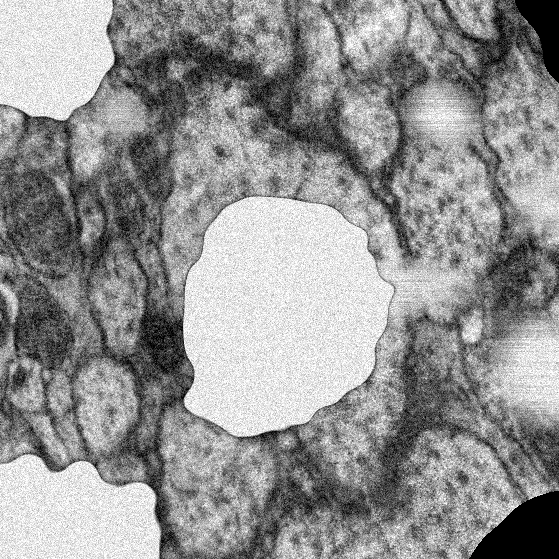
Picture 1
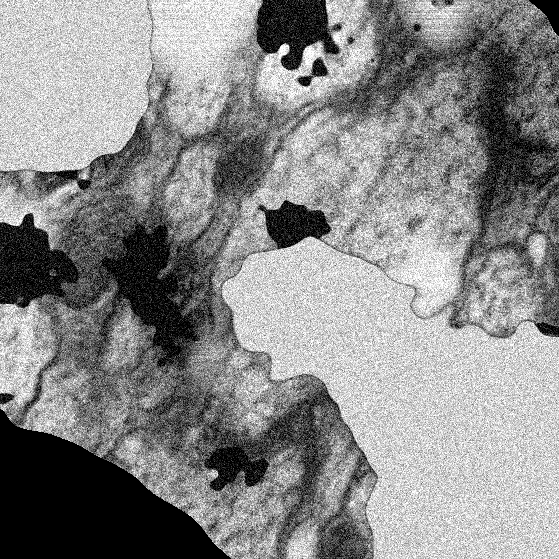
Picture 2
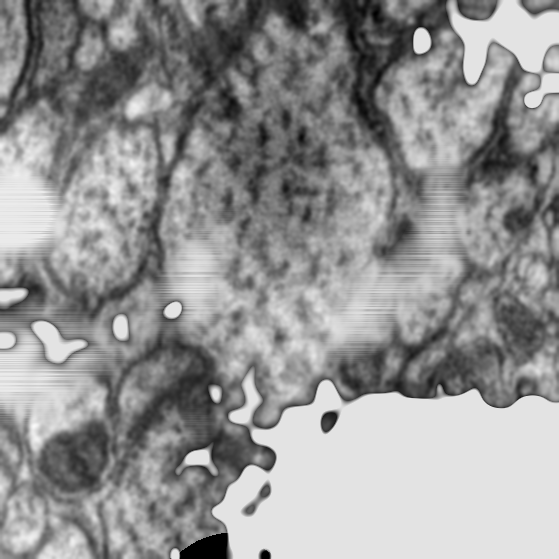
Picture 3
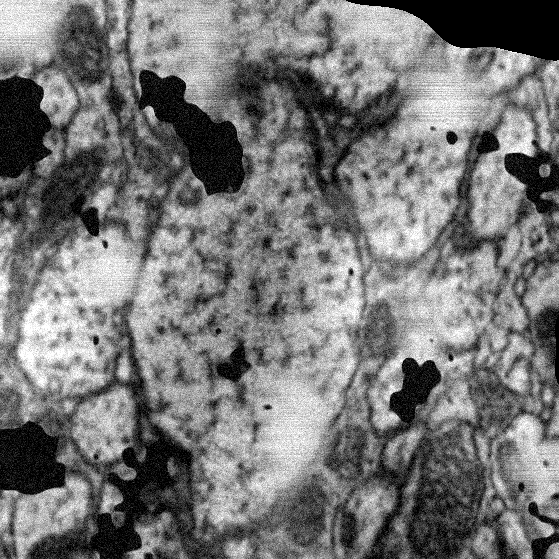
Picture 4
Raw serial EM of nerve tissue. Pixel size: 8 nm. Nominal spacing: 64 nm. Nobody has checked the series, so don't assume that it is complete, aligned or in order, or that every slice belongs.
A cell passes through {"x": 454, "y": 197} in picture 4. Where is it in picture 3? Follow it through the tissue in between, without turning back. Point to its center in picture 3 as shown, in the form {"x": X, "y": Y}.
{"x": 443, "y": 93}

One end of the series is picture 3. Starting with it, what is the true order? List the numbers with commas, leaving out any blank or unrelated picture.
3, 4, 2, 1

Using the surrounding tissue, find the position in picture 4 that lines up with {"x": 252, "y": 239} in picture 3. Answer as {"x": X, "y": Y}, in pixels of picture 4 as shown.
{"x": 225, "y": 327}

